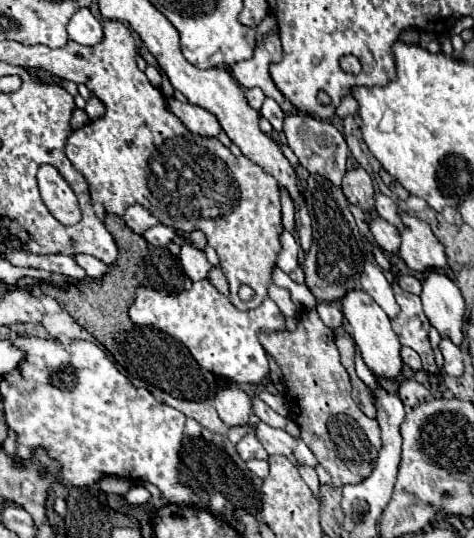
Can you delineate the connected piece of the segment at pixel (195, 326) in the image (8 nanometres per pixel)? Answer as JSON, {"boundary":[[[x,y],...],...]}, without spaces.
{"boundary":[[[207,279],[193,283],[193,289],[183,291],[181,295],[167,295],[155,289],[139,287],[129,315],[135,325],[155,327],[181,341],[203,369],[237,383],[259,383],[269,375],[267,355],[259,345],[257,335],[285,329],[285,315],[273,299],[267,297],[257,309],[237,311],[231,301]]]}

